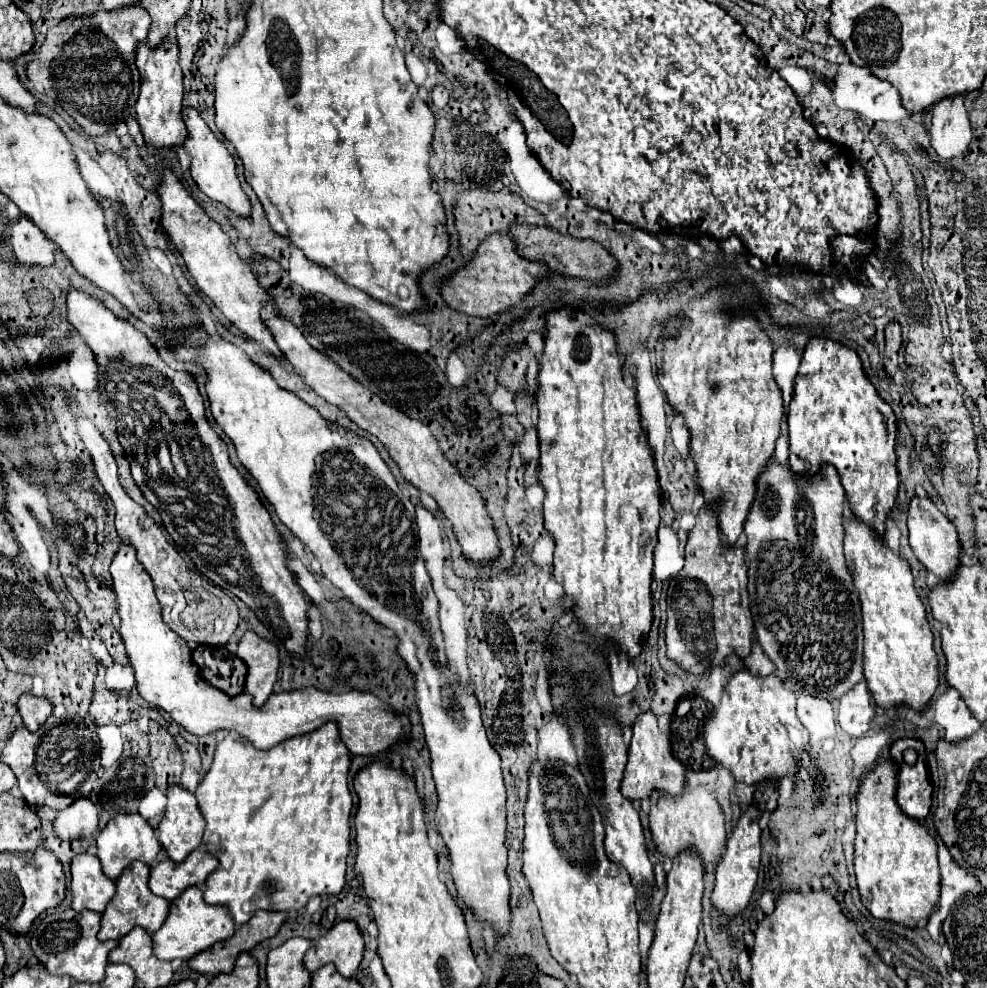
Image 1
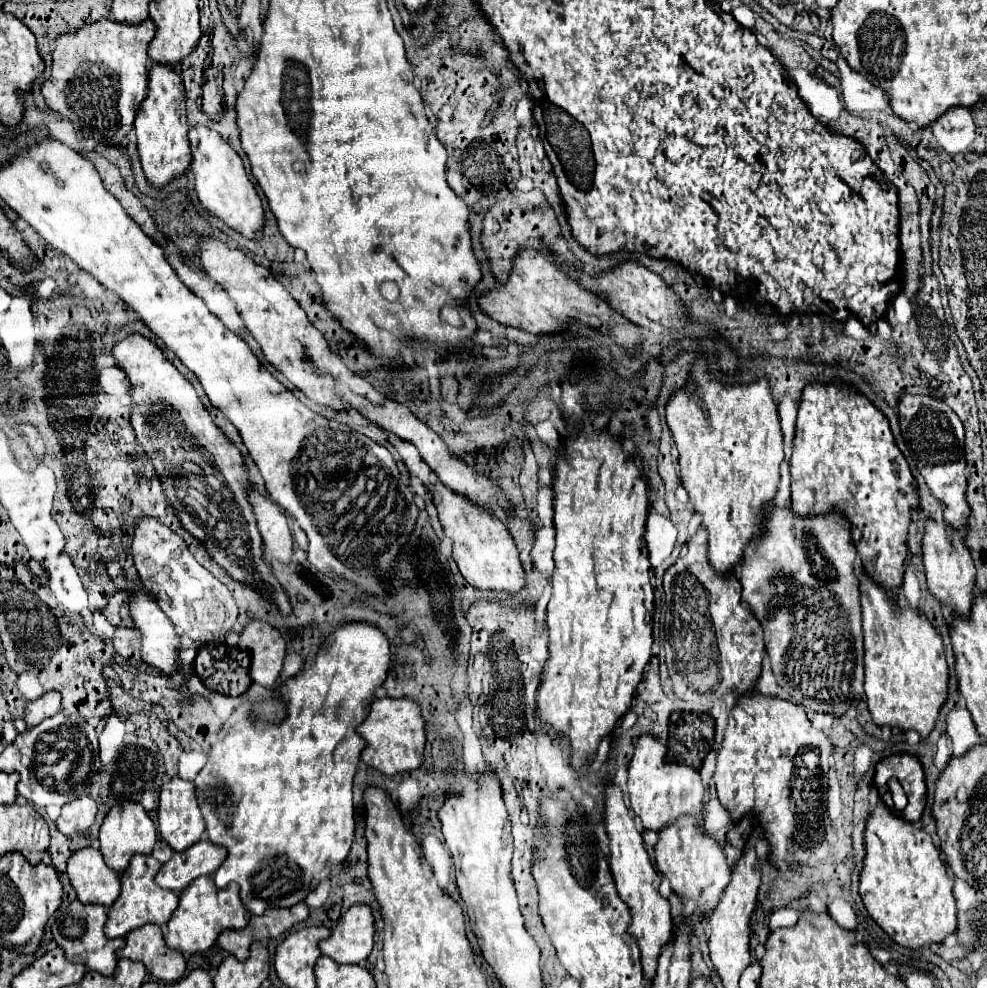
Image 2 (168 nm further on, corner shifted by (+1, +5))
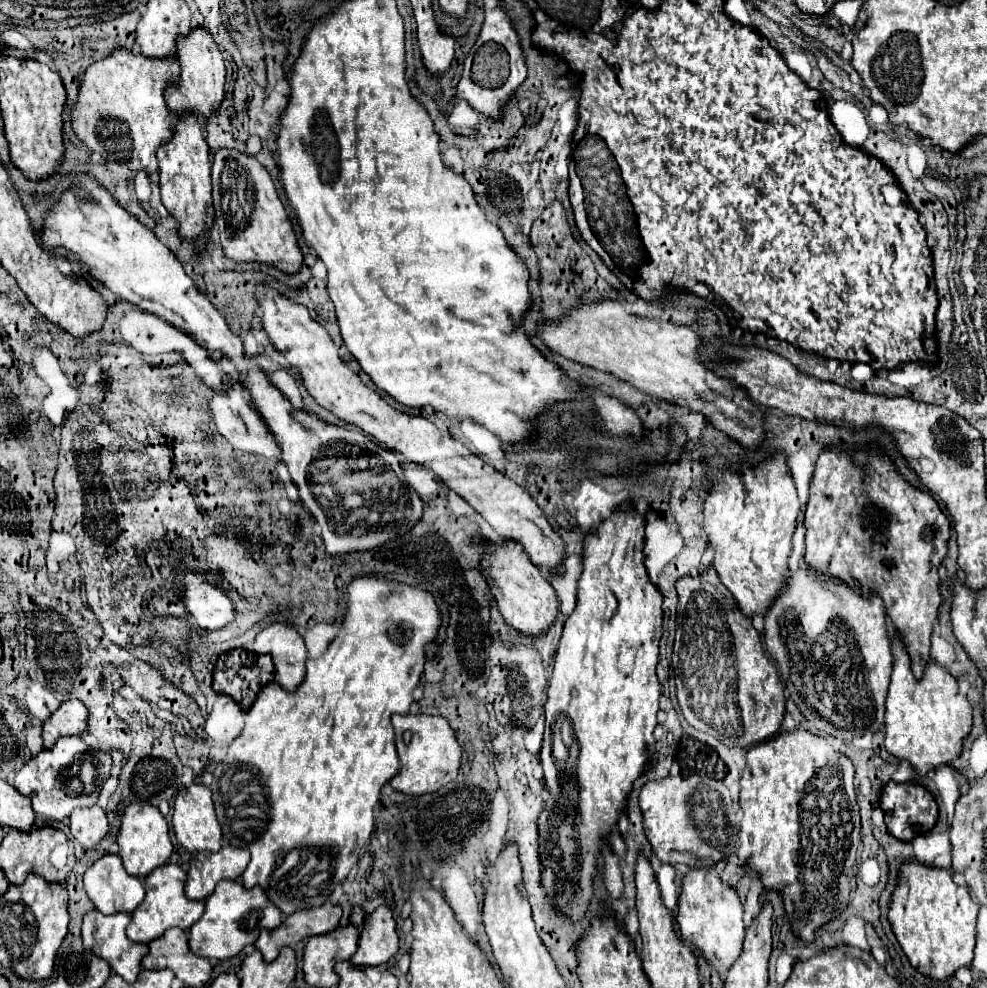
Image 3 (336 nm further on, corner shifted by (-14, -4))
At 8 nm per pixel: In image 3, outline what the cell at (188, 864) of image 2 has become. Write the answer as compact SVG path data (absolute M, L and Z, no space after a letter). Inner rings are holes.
M223 846L219 852L201 852L191 862L185 882L185 894L191 900L205 900L219 880L239 880L249 864L249 852L245 848Z

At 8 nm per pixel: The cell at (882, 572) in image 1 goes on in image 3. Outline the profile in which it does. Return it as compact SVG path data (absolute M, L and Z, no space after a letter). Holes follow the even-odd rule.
M899 632L891 638L891 654L893 674L885 702L885 748L893 756L909 760L919 774L927 774L939 764L951 764L961 752L971 728L971 704L967 696L959 694L957 680L935 660L925 664L923 678L917 680L911 672L911 658L899 640Z

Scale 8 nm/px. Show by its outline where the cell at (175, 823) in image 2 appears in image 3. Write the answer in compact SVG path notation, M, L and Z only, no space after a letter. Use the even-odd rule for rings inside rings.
M191 784L177 794L173 830L179 844L189 852L217 852L221 848L221 826L207 786Z

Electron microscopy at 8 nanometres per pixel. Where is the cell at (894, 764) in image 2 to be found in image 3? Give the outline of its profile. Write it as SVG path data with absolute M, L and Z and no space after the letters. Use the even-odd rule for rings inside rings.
M887 782L887 786L883 788L879 806L885 814L885 826L887 830L899 838L899 840L913 840L915 836L921 834L929 834L933 830L933 826L937 824L937 804L935 798L929 794L927 788L923 788L921 784L913 784L913 782Z

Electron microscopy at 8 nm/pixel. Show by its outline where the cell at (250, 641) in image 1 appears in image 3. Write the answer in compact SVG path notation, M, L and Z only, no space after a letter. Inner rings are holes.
M275 622L261 630L255 638L257 654L271 654L277 682L283 690L295 690L305 676L307 648L299 632L283 622Z

